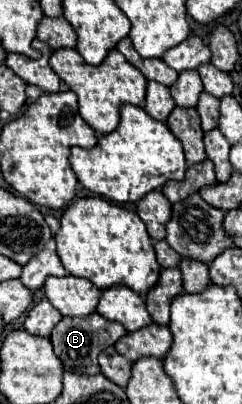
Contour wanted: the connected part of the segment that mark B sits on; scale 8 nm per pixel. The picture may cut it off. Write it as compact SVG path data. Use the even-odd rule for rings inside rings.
M92 313L92 315L86 315L86 317L80 317L80 319L68 319L68 317L62 317L62 321L54 327L52 335L50 335L50 341L54 345L54 351L58 355L58 359L62 361L62 365L70 371L76 371L76 373L86 373L86 375L96 375L100 371L98 367L98 355L114 345L122 335L126 335L126 329L122 327L122 323L116 323L116 321L108 321L104 319L100 313Z

